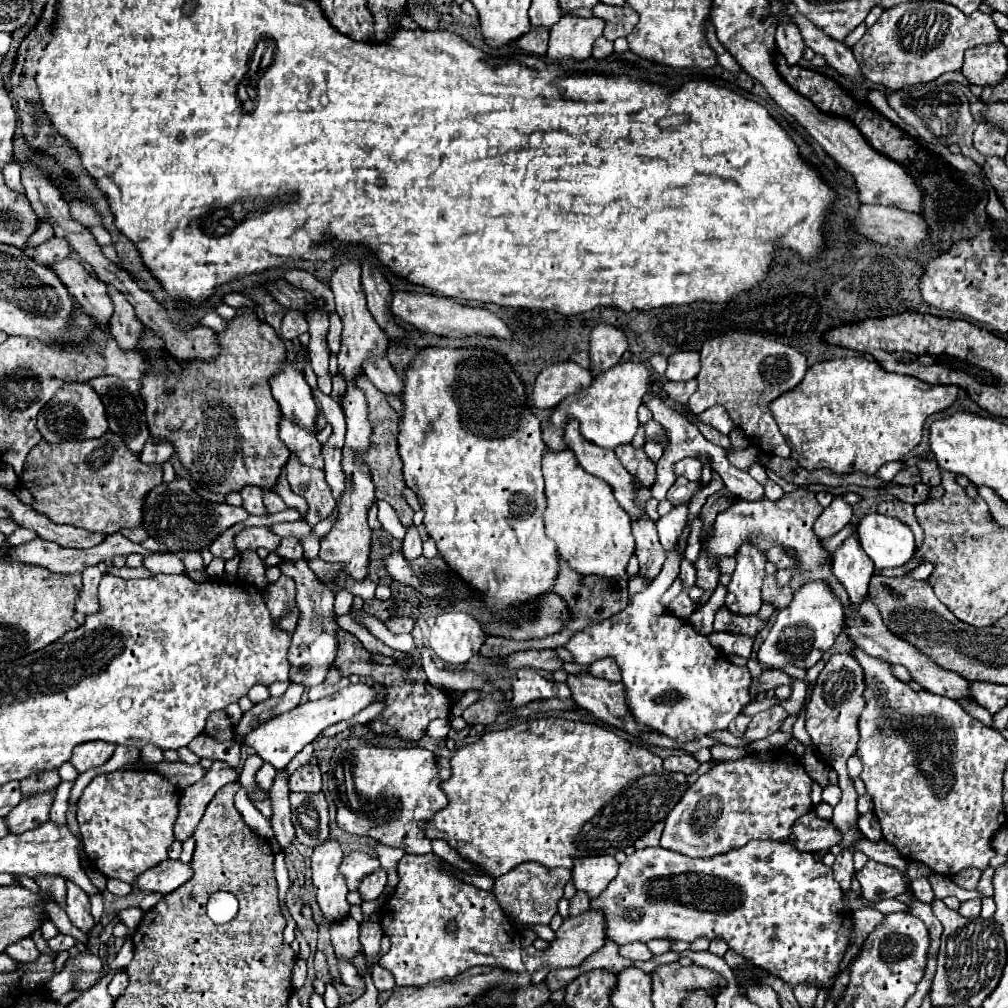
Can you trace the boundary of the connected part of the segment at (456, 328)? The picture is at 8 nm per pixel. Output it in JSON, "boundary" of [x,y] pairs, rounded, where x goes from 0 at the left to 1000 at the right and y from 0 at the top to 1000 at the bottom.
{"boundary":[[[391,290],[389,312],[401,319],[413,323],[417,329],[427,329],[440,335],[462,335],[462,333],[492,333],[496,337],[508,337],[508,327],[486,308],[454,302],[446,296],[435,296],[427,292],[409,292],[409,290]]]}

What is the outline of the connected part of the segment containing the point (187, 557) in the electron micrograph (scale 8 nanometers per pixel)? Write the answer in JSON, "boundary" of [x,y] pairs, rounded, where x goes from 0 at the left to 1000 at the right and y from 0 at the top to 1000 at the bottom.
{"boundary":[[[185,548],[185,550],[181,552],[181,556],[183,556],[187,567],[188,567],[188,565],[202,565],[202,560],[200,560],[200,552],[198,552],[198,548]]]}

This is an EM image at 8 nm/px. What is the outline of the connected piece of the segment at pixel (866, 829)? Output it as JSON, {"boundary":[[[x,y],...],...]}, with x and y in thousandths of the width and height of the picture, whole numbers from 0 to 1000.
{"boundary":[[[859,806],[859,808],[853,808],[851,812],[851,821],[857,825],[857,829],[865,835],[873,835],[875,833],[875,825],[873,825],[873,817],[867,810],[867,806]]]}

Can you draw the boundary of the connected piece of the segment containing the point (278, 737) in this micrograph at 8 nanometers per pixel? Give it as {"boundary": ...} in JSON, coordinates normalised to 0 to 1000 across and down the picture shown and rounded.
{"boundary":[[[347,679],[347,681],[335,685],[335,687],[327,688],[327,690],[321,690],[321,692],[313,694],[313,696],[296,698],[294,702],[290,702],[290,704],[278,708],[278,710],[272,710],[272,712],[268,712],[264,716],[258,716],[248,728],[244,728],[240,732],[236,732],[234,726],[232,726],[232,734],[242,738],[242,740],[252,742],[256,750],[260,750],[264,756],[268,756],[274,762],[274,766],[278,766],[292,752],[292,748],[296,748],[304,738],[312,736],[321,722],[325,722],[325,720],[329,720],[333,716],[349,712],[359,702],[369,698],[371,690],[373,690],[371,683],[367,683],[363,679]]]}

